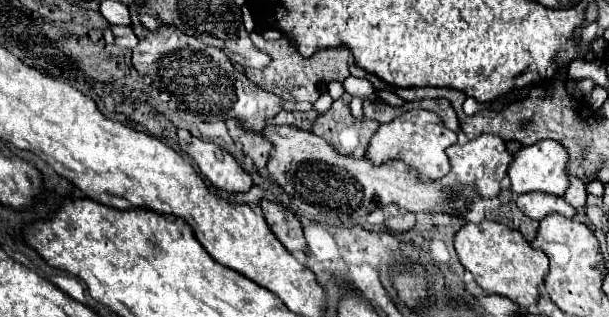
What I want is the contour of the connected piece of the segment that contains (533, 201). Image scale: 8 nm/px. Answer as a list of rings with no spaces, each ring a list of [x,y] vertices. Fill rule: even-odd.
[[[524,193],[522,195],[522,211],[536,221],[546,217],[548,213],[560,213],[564,217],[574,217],[576,209],[564,201],[564,197],[550,193]]]

